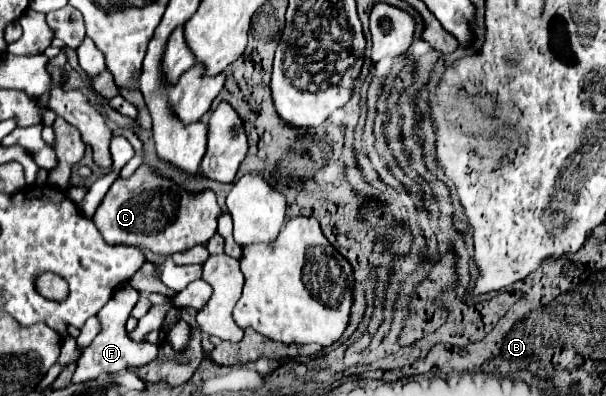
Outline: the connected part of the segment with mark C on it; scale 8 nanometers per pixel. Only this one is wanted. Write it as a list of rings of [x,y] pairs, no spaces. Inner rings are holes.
[[[143,164],[133,176],[117,178],[97,208],[93,222],[103,240],[111,246],[143,246],[153,254],[173,254],[187,250],[195,244],[207,244],[217,230],[217,216],[221,208],[213,190],[201,190],[197,194],[187,192],[175,180],[161,176],[153,166]],[[177,194],[177,206],[175,206]]]

